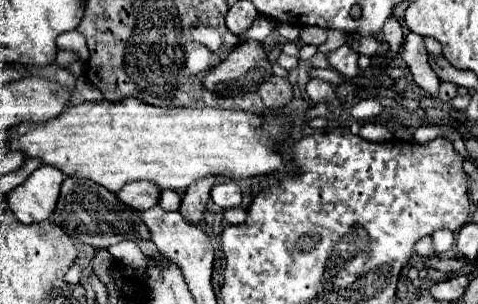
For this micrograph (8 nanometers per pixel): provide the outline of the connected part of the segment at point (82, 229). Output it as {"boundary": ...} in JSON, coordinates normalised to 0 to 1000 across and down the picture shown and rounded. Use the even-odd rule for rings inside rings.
{"boundary":[[[136,589],[128,615],[128,641],[119,681],[111,694],[111,727],[140,760],[153,793],[195,806],[195,813],[228,813],[249,799],[262,780],[274,786],[312,786],[312,760],[291,714],[291,694],[257,674],[241,635],[215,628],[203,602],[165,602],[165,589]]]}

